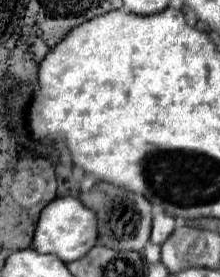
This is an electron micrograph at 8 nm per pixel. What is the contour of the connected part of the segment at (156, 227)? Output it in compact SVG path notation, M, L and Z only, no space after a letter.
M159 211L155 217L153 217L153 229L151 229L151 243L157 243L161 245L169 235L171 231L175 229L175 219L165 213L165 211Z

